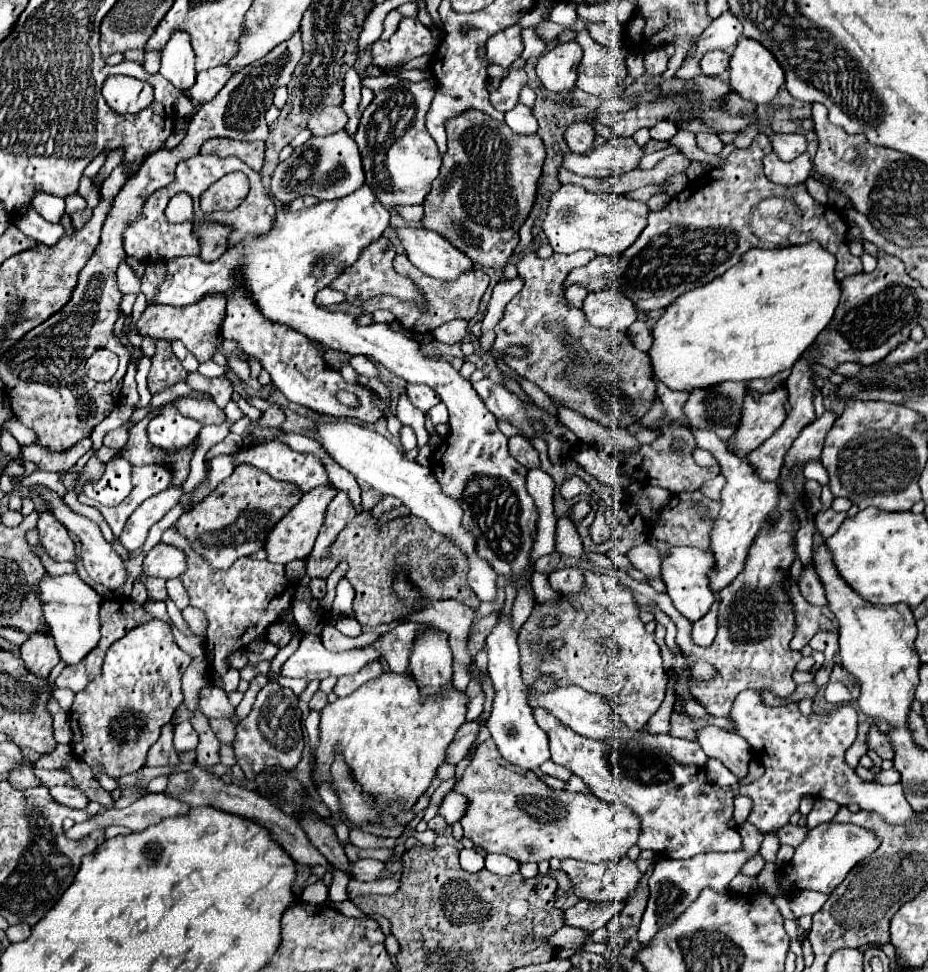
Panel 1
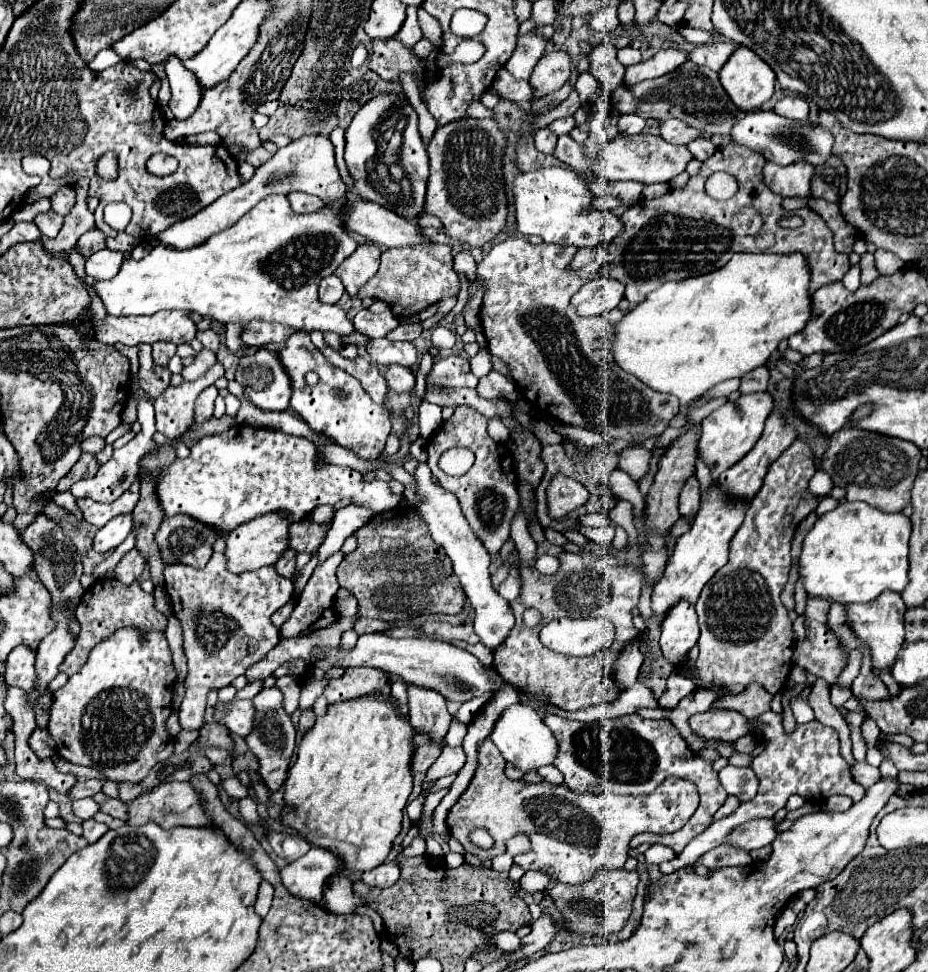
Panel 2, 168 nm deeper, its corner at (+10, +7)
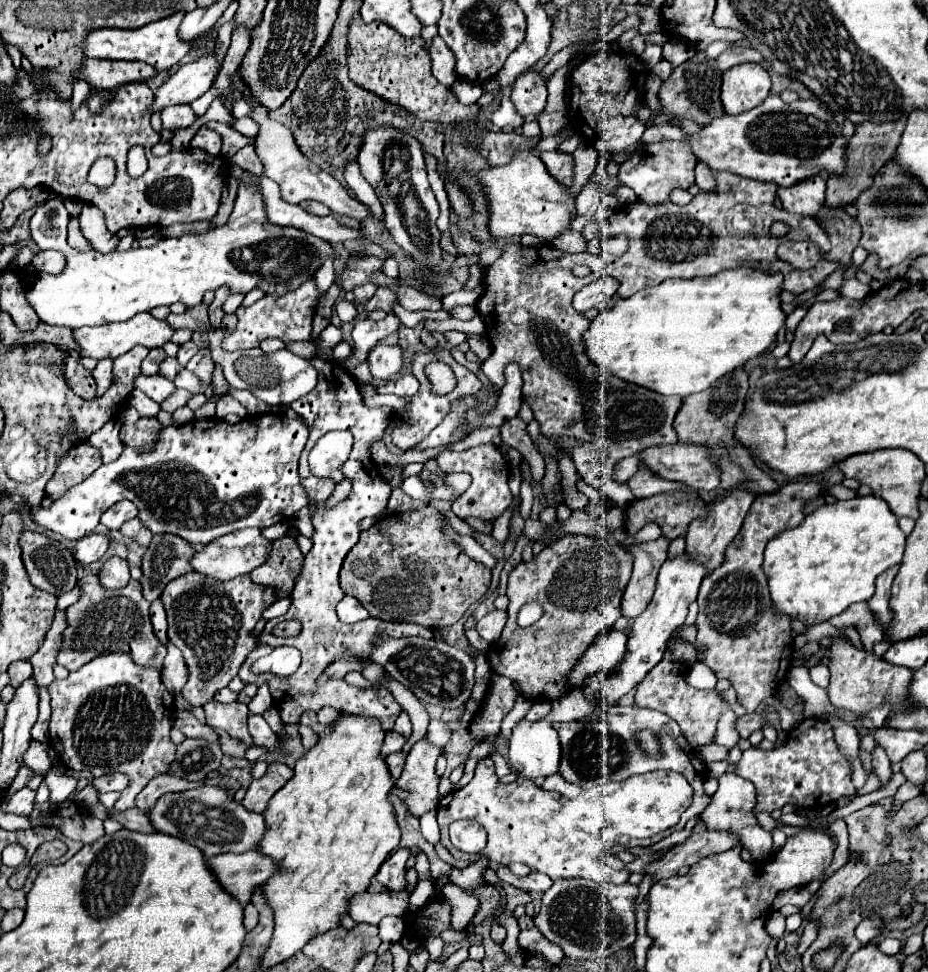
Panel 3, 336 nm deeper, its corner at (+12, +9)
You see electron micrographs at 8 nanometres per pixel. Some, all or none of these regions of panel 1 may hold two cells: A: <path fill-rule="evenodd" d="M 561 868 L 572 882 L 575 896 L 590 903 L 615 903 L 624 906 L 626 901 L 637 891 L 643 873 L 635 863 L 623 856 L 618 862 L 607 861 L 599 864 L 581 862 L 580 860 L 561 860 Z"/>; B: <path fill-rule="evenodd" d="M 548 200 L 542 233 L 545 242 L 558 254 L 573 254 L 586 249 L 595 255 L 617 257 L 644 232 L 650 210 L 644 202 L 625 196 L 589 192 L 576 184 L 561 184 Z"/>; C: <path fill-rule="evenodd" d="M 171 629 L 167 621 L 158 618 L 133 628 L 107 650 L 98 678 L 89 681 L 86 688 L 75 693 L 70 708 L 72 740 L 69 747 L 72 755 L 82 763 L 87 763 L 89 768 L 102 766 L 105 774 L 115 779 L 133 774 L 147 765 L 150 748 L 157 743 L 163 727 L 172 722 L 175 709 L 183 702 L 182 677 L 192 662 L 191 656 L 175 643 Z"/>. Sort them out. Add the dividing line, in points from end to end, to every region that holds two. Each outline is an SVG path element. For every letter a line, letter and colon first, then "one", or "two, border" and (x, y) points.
A: one
B: one
C: one

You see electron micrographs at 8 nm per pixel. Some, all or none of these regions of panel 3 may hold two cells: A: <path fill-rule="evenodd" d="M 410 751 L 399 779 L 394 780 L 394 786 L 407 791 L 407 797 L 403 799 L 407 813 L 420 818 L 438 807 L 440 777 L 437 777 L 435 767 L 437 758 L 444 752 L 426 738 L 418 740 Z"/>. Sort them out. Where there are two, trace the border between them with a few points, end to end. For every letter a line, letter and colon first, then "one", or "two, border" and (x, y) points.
A: one

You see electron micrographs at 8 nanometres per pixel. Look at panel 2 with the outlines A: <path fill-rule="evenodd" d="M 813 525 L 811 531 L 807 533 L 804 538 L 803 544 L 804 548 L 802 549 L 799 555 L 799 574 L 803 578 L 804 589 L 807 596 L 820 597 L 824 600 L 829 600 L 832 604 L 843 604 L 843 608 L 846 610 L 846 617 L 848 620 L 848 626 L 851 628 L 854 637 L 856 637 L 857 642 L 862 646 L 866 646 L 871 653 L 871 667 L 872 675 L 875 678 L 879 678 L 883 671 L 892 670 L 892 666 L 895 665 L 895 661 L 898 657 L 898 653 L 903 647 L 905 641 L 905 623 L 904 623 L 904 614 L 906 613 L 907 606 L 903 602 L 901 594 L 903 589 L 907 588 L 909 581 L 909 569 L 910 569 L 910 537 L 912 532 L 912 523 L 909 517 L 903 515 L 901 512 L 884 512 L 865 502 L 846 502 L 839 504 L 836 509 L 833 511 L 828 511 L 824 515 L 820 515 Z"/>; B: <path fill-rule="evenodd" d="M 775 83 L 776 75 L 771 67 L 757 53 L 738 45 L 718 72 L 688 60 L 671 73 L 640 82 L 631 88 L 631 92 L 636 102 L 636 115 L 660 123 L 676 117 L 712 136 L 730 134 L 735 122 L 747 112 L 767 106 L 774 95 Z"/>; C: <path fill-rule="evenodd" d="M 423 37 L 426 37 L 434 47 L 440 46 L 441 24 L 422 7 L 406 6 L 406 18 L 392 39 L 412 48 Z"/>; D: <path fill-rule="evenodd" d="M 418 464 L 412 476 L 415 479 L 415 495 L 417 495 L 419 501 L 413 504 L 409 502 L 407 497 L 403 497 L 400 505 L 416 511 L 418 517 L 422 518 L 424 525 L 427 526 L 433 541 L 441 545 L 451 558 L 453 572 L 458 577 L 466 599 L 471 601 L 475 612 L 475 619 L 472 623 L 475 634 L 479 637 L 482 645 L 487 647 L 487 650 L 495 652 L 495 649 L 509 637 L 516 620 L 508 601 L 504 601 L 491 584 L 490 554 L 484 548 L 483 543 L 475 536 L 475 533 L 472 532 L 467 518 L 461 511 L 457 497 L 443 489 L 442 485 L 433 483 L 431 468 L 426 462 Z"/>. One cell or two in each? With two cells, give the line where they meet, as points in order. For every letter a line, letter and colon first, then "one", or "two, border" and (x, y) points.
A: two, border (899, 594), (896, 591), (887, 590), (868, 602), (843, 604)
B: two, border (718, 72), (717, 75), (722, 88), (746, 112)
C: two, border (419, 7), (417, 10), (417, 21), (420, 31), (424, 36)
D: one

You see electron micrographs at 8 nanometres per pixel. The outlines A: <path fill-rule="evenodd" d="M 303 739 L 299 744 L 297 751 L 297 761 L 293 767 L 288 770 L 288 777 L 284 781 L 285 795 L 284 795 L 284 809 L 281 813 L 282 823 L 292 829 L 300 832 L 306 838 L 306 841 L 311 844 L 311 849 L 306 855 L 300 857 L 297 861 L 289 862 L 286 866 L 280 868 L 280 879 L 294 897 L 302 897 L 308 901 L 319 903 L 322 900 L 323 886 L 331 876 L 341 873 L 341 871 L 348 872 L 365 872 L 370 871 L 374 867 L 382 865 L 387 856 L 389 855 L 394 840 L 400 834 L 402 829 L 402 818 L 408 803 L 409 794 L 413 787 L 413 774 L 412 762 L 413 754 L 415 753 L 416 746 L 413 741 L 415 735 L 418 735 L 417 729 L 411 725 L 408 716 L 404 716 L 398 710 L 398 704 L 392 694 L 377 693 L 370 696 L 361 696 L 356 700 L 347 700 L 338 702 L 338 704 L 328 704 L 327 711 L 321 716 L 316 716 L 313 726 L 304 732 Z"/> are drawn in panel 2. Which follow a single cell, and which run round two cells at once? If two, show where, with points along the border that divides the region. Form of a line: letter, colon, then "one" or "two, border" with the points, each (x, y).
A: two, border (312, 846), (316, 845), (330, 849), (338, 857), (341, 870)

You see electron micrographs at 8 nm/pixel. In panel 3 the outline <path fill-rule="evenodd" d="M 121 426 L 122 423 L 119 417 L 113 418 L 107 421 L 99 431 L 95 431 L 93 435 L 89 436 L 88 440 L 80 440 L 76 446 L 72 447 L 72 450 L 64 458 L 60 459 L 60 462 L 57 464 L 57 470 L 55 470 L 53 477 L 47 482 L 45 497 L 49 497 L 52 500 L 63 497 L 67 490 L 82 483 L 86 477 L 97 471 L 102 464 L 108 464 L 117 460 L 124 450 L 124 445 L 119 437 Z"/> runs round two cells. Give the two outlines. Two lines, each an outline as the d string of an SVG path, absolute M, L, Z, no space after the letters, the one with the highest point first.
M119 417L107 421L99 431L88 437L93 447L99 449L102 464L108 464L117 460L124 450L124 445L120 440L120 428L122 426Z
M80 440L64 458L60 459L57 470L45 486L45 497L52 500L63 497L67 490L82 483L101 465L99 449L93 447L89 440Z

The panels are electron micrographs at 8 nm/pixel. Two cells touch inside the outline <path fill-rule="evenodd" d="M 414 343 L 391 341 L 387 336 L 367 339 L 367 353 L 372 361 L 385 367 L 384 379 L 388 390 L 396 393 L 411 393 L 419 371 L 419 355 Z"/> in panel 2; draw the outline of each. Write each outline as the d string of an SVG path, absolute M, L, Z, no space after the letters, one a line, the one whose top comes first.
M387 336L367 339L367 353L372 361L383 367L388 365L400 365L406 367L417 375L419 367L419 355L414 343L409 341L391 341Z
M388 365L385 368L384 379L388 390L396 393L411 393L415 387L416 378L409 369L400 365Z

